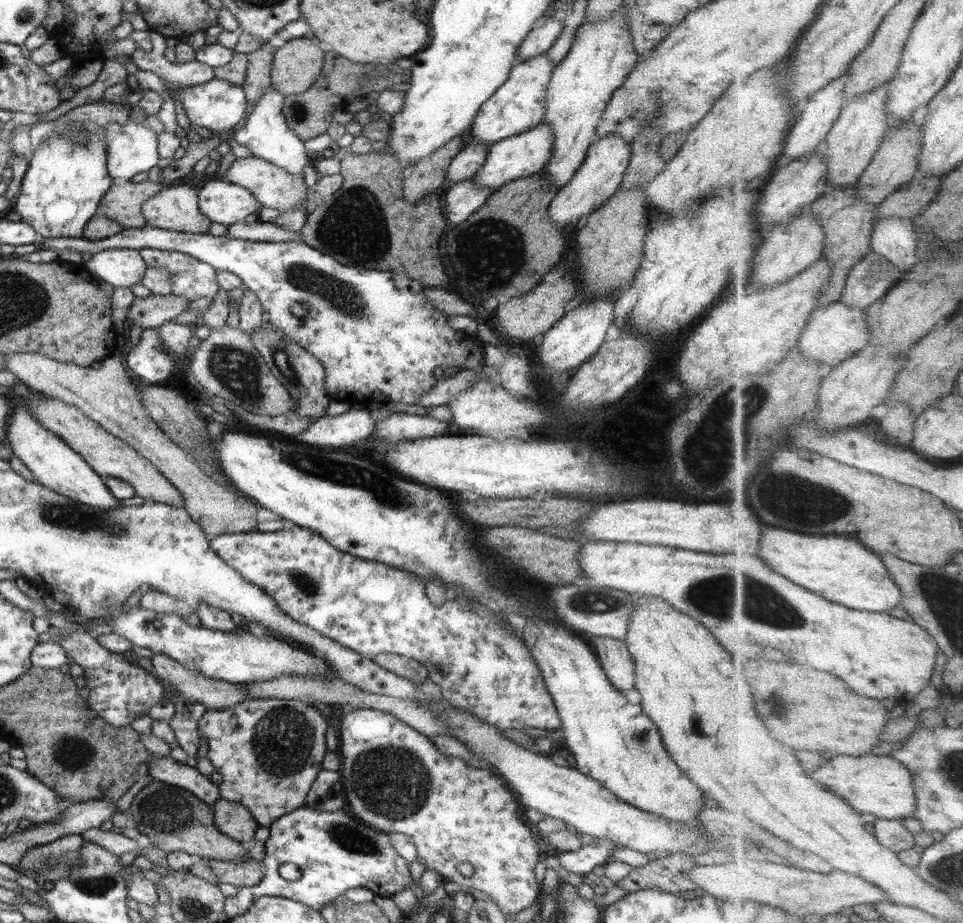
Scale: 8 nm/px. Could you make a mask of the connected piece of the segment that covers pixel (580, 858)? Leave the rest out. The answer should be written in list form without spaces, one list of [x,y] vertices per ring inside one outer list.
[[[598,839],[596,845],[585,845],[574,852],[563,852],[557,858],[568,872],[592,876],[592,870],[596,866],[606,865],[611,861],[611,854],[617,846],[611,840]]]

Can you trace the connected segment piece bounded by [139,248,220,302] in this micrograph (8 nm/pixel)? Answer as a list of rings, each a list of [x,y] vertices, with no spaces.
[[[142,248],[139,254],[149,267],[166,269],[173,282],[171,293],[185,296],[189,302],[198,298],[213,299],[220,288],[217,270],[190,254],[154,248]]]

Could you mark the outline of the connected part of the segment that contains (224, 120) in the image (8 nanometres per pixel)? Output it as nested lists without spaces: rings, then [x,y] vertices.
[[[216,78],[204,84],[183,86],[179,92],[179,100],[191,124],[204,126],[211,132],[220,132],[222,134],[226,134],[228,130],[234,128],[242,120],[247,108],[247,96],[241,86]]]

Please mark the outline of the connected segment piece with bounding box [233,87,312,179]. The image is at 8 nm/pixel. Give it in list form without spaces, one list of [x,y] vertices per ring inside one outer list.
[[[273,87],[272,89],[266,89],[258,99],[258,104],[254,106],[252,114],[248,116],[246,124],[235,133],[233,138],[238,144],[247,147],[252,157],[267,160],[289,173],[302,175],[304,179],[303,168],[306,163],[312,163],[312,160],[308,155],[304,140],[298,138],[294,131],[290,131],[286,124],[285,116],[282,114],[285,97]]]

